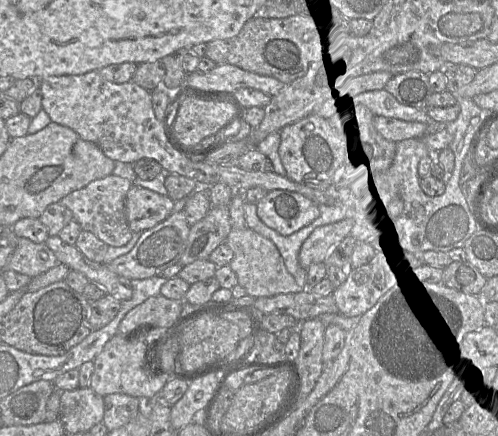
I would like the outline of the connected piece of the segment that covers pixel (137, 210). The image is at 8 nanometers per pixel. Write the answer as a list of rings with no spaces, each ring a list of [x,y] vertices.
[[[132,184],[126,195],[125,211],[129,228],[133,233],[141,233],[166,219],[174,209],[174,200],[168,196]]]

